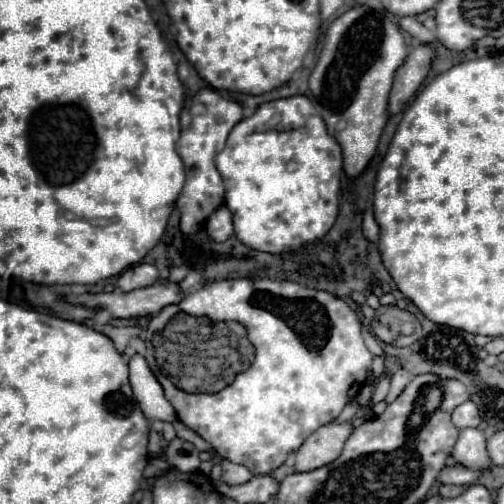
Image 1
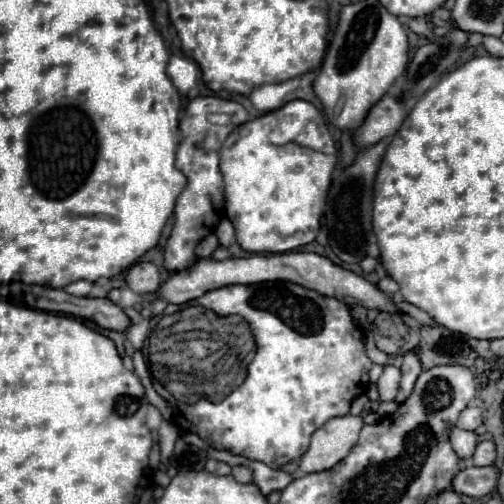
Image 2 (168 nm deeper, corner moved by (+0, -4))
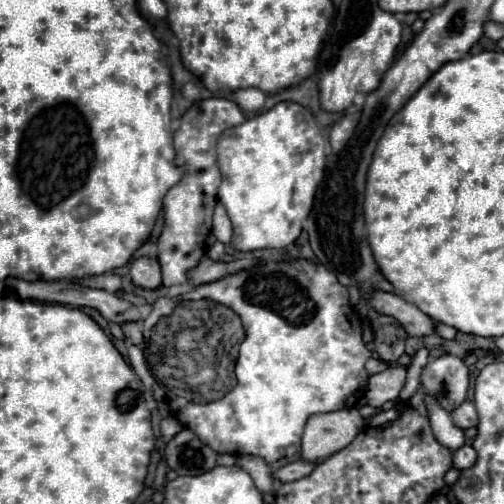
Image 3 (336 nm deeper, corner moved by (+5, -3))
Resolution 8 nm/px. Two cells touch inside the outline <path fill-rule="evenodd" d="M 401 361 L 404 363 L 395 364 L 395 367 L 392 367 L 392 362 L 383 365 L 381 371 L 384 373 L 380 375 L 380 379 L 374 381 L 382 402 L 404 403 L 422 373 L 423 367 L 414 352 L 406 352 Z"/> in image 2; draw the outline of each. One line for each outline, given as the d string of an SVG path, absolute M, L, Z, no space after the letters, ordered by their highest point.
M406 352L401 357L399 368L401 370L401 381L399 383L395 401L396 403L404 403L406 398L409 397L410 392L414 390L414 385L420 373L422 373L423 367L421 366L420 360L414 352Z
M392 362L381 367L381 371L384 371L380 375L380 379L375 379L375 385L377 386L377 392L379 393L379 400L382 402L395 401L397 389L401 381L401 370L398 364L392 367Z

